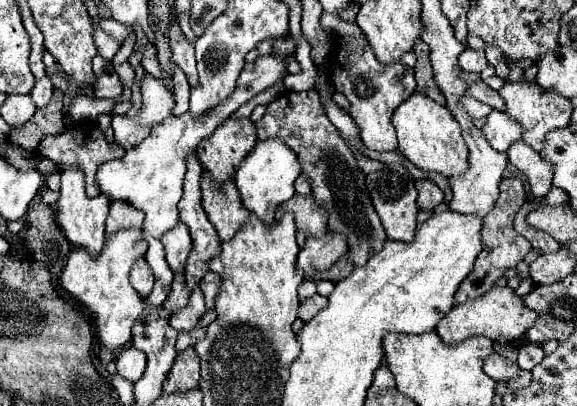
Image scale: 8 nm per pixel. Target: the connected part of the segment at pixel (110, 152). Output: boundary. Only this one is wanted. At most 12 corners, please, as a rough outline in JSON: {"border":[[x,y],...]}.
{"border":[[98,127],[45,137],[39,153],[60,171],[84,171],[86,195],[96,197],[94,171],[126,153]]}

